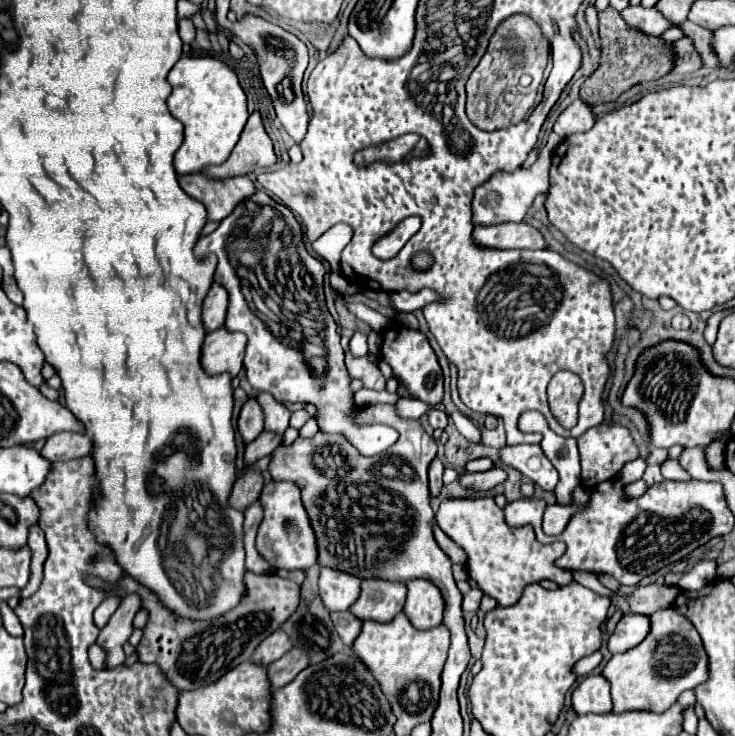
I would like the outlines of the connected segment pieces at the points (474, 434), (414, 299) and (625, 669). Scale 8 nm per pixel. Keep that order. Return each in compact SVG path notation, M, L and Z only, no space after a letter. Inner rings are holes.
M443 403L437 404L435 407L452 418L456 428L468 441L475 443L480 441L481 430L469 418L459 412L448 414Z
M422 289L416 293L410 291L400 291L400 293L390 293L390 305L398 313L412 313L416 309L426 307L428 303L438 303L438 293L432 289Z
M672 607L656 611L650 615L650 621L648 637L636 649L612 655L602 671L602 675L612 683L614 713L634 709L662 713L674 705L682 691L708 681L708 655L694 625Z

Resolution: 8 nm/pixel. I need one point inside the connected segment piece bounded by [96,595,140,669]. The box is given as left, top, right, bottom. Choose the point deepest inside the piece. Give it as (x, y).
(118, 630)

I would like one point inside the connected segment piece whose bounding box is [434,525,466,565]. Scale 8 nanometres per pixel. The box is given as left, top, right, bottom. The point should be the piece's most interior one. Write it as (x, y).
(453, 551)

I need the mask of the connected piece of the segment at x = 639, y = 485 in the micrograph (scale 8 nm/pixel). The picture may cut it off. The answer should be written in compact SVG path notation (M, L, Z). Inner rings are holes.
M640 479L630 485L624 487L625 497L627 499L640 497L647 490L647 485L644 480Z

